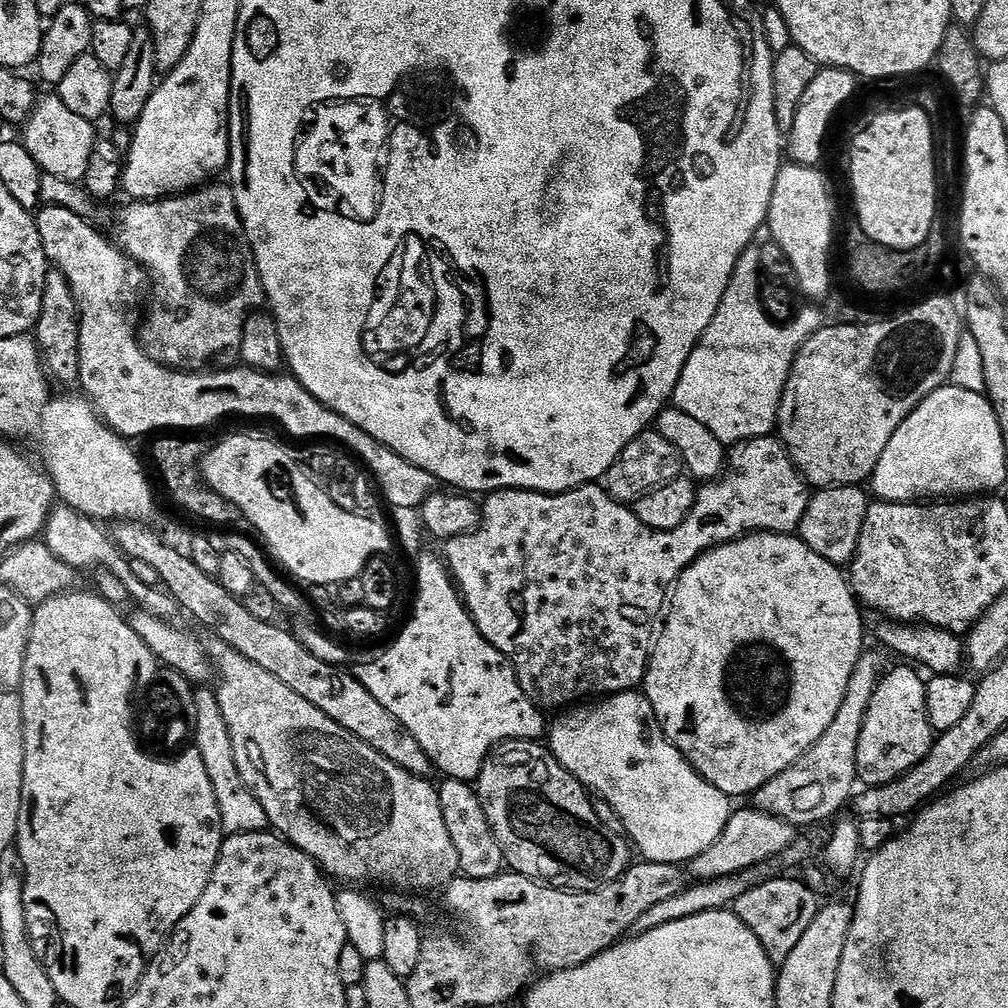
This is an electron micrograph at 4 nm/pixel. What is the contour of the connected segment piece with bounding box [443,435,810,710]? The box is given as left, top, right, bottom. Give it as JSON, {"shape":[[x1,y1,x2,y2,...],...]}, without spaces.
{"shape":[[775,435,759,436,753,440,741,440,740,443,731,445,726,456,724,471,716,479,699,485,696,501,686,522,682,522,682,526,669,532,659,532,638,522,635,511,627,503,614,499,596,482,583,484,582,487,569,492,524,492,520,488,507,488,501,492,491,493,485,499,488,501,483,501,482,526,475,532,447,541,443,545,445,552,443,555,446,557,453,581,468,608,468,613,472,615,472,620,478,626,482,638,486,638,486,642,494,645,516,667,516,681,522,686,525,694,541,709,560,708,556,710,564,710,577,702,587,701,589,698,603,698,609,694,639,689,643,685,644,675,648,672,648,661,654,647,654,629,665,611,670,589,680,579,680,575,709,548,714,548,718,544,729,544,731,540,738,540,745,534,754,532,795,533,802,522,802,514,806,514,809,499,810,485,801,476,794,461,788,456,788,451,784,449,783,443]]}

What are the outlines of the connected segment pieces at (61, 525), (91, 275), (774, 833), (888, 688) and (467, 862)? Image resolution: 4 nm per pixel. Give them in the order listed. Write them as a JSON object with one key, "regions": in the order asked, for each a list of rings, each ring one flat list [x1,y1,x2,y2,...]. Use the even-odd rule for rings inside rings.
{"regions":[[[56,506,48,515,48,523,44,525,42,540,50,550,54,550,56,558,62,558,62,562,66,562,71,568,77,570,83,570,83,568,103,569,103,571,112,572,114,578,122,578,126,590,130,590,133,601,137,605,140,603,141,609,151,612,153,616,172,618,172,615,178,612,175,598,168,595,163,587,146,586,146,582,137,578,132,569,132,561,116,547,115,539,109,533,107,536,100,528,103,527,91,516,83,516,78,510,67,506]],[[53,204,41,209,41,212,35,213,35,217,44,253,48,256,49,265,70,282,70,290,80,311,79,387,84,387,81,388,83,395,91,400,100,419,119,436,133,438,132,436,148,436,151,432,160,434,165,430,204,428,223,416,273,416,290,435,300,439,297,441,335,442,355,453,366,465,367,471,371,475,372,472,376,475,381,488,379,491,393,509,419,509,420,505,426,502,426,498,437,491,438,481,429,472,406,462,406,458,394,454,394,450,370,438,370,434,354,426,346,417,339,416,334,410,318,402,291,374,282,376,283,374,256,371,245,366,232,366,227,370,173,370,161,364,149,355,145,345,138,339,138,328,135,328,136,316,132,313,132,307,140,300,144,280,146,284,144,269,120,247,119,243,111,239,108,241,91,224,91,219,74,214,74,210,66,210]],[[755,806,748,808,737,807,732,817,726,822,722,834,698,858,690,862,691,875,697,881,707,881,718,878,726,878,727,875,738,875,747,868,760,868,767,860,775,861,786,850,786,846,793,844,798,839,797,825,786,822,777,816,771,816,765,812,759,812]],[[889,667,880,677,862,722,862,734,858,734,856,774,864,786,894,782,921,764,932,749,934,733,926,710,925,677,920,677,915,667,900,667,904,668]],[[445,779,443,783,444,785,441,783,438,788,442,802,442,818,446,821,446,830,450,830,454,850,458,850,460,872,470,880,485,880,501,875,506,868,502,846,498,846,496,836,490,830,486,810,482,810,482,802,475,787,466,780]]]}

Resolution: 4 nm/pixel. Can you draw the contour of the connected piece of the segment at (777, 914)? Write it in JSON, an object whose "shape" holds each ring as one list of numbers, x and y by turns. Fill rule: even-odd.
{"shape":[[764,878,736,900,734,911,738,919,746,922,750,930,754,930,758,942,762,942,762,950,766,950,772,963,779,966,786,962,786,958,790,958,790,953,794,946,798,946,802,934,806,934,810,922,814,922,814,914,822,907,821,901,816,900,819,900,817,893,813,892,803,879]]}

